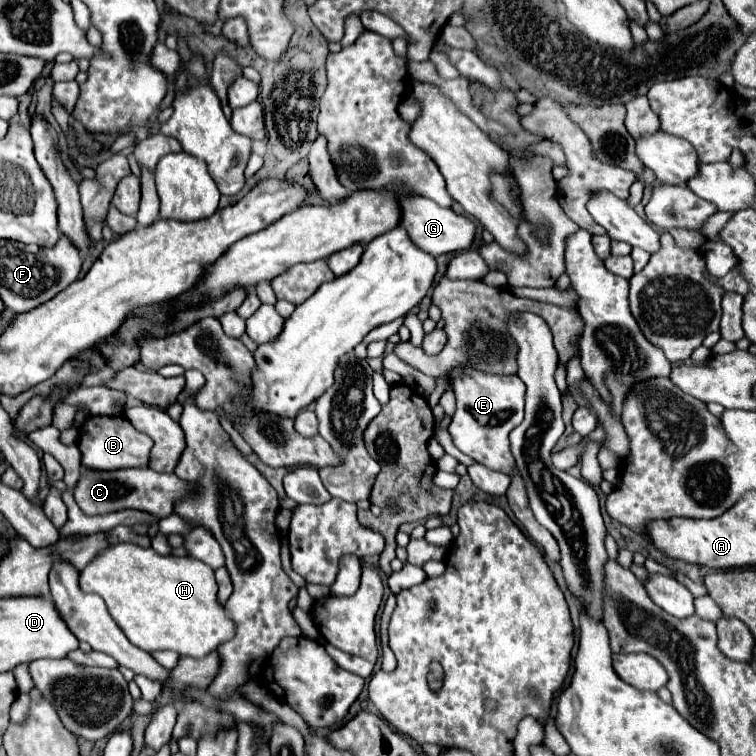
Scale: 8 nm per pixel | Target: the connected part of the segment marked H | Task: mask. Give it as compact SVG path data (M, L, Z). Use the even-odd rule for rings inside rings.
M117 543L115 547L107 547L105 551L101 551L79 573L79 587L85 593L97 593L99 597L103 597L109 615L121 627L127 639L149 653L171 649L179 655L205 657L215 651L217 645L235 635L235 625L225 617L223 605L217 603L217 583L213 569L193 557L159 555L151 547L145 549L131 543Z

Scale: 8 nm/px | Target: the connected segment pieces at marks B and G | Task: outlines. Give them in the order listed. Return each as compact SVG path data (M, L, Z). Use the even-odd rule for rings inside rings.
M89 416L81 425L79 431L79 449L83 453L83 467L89 469L125 469L125 467L145 467L149 461L149 451L151 451L151 437L145 433L139 433L133 429L133 425L121 417L113 416Z
M419 195L407 197L403 201L401 225L407 229L411 241L419 249L423 249L435 257L443 255L443 253L455 253L455 251L469 249L475 241L475 231L477 231L477 225L469 217L465 217L449 207L439 207L435 201L427 199L427 197L419 197Z

